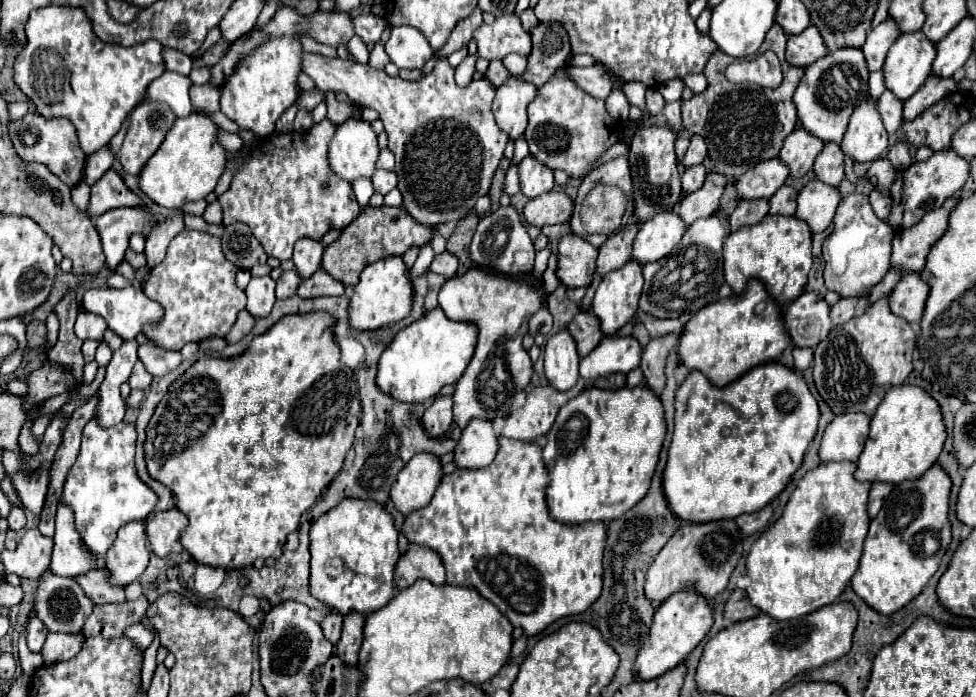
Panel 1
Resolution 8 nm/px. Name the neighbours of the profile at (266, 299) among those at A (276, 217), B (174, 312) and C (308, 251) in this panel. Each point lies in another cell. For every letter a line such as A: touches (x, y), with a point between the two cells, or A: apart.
A: apart
B: touches (245, 299)
C: apart

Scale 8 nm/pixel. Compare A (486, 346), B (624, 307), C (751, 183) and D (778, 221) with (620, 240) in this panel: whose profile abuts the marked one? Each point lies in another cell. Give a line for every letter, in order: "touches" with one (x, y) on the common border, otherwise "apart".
A: apart
B: touches (617, 269)
C: apart
D: apart

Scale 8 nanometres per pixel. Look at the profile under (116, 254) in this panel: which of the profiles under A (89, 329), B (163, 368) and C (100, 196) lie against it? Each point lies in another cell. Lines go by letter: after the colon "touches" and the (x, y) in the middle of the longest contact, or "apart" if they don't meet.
A: apart
B: apart
C: touches (120, 207)

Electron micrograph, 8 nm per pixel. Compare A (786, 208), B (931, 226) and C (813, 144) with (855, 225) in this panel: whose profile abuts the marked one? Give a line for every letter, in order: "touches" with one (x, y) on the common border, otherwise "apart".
A: apart
B: touches (891, 250)
C: apart

